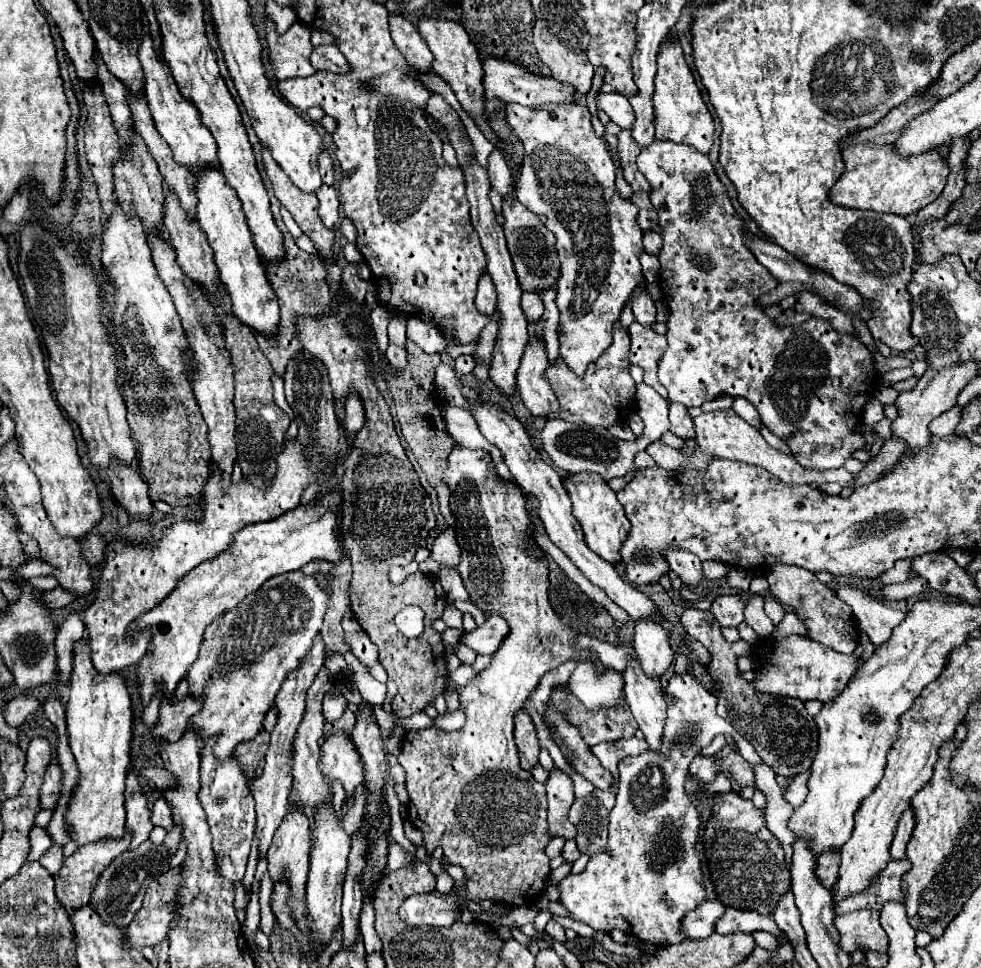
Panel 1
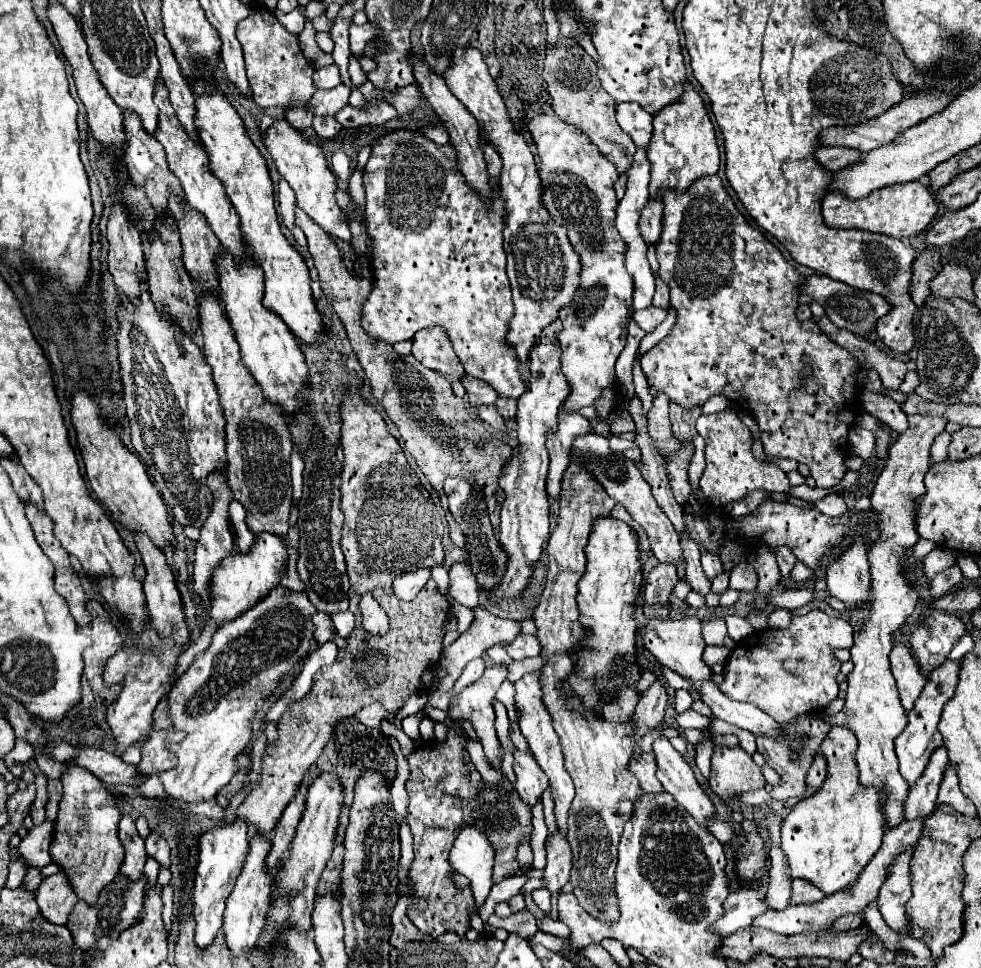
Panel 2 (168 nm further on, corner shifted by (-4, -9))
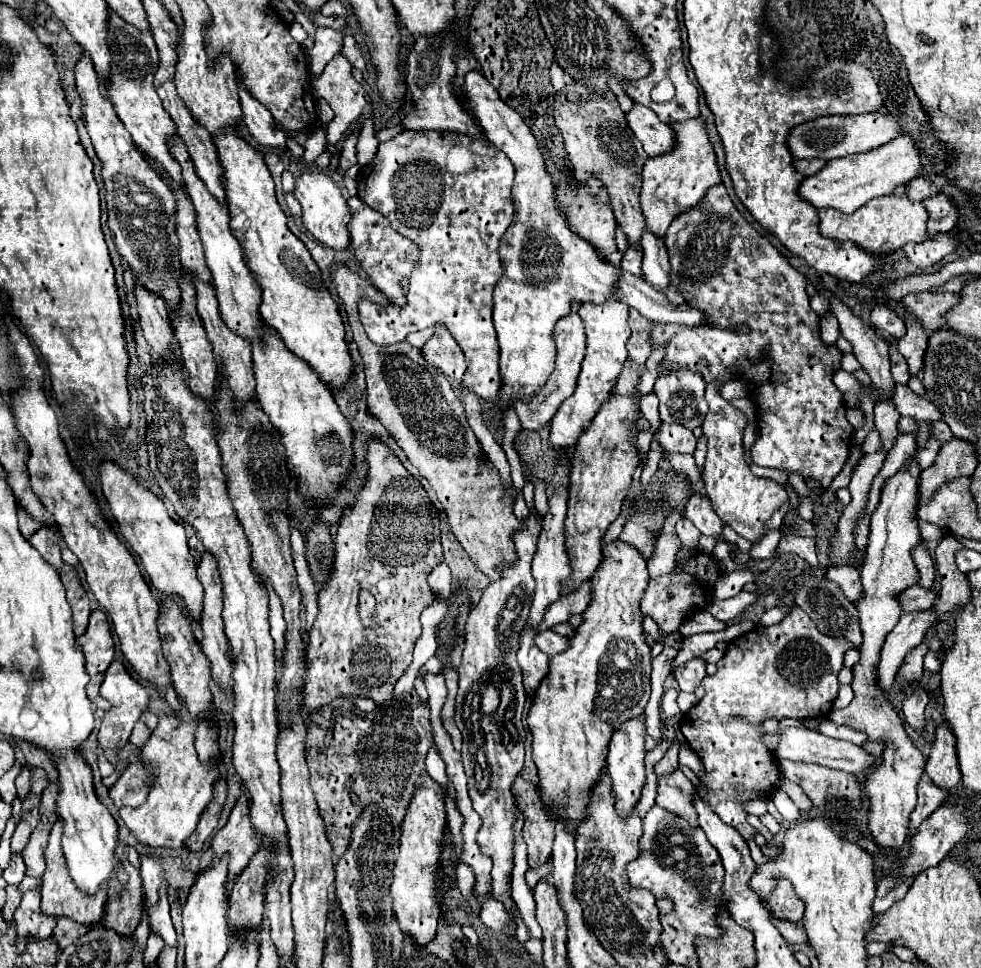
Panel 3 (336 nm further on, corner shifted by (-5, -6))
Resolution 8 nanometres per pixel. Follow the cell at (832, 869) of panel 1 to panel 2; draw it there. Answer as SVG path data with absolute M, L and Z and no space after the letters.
M793 880L791 882L791 904L813 904L823 898L823 892L813 888L813 884L807 884L805 880Z

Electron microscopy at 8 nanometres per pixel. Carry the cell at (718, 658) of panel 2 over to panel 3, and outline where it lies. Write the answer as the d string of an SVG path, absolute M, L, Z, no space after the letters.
M692 659L684 667L676 669L676 681L680 683L678 687L688 693L692 693L696 689L696 685L702 681L704 675L706 675L706 661L704 659Z

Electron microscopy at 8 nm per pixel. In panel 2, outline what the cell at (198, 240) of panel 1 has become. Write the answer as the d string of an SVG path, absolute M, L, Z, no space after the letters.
M199 296L199 322L201 322L201 332L203 332L203 354L207 364L213 370L213 380L219 392L223 416L225 416L225 432L227 432L227 476L229 476L229 488L233 492L233 498L243 504L247 510L247 526L249 530L257 536L261 532L269 534L279 534L285 536L289 532L289 510L291 510L291 466L289 466L289 456L291 456L291 434L289 434L289 424L283 418L281 410L267 402L259 384L251 376L251 372L243 366L241 356L239 356L239 344L233 336L231 324L227 316L223 316L221 304L215 304L215 300L207 300L207 296Z

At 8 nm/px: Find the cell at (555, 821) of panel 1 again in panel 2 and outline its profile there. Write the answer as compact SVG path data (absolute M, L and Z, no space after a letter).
M557 832L549 838L545 848L547 848L547 866L543 870L543 880L547 882L545 888L551 894L555 894L561 892L561 888L569 882L571 848L567 844L567 838L559 836Z

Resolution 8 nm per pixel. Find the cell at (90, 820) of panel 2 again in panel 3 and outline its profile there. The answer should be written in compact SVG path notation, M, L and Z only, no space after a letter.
M56 821L52 831L50 831L50 841L48 847L44 851L46 857L46 871L42 877L42 911L46 915L66 915L70 919L74 919L76 923L96 923L102 919L102 911L104 911L104 903L106 903L106 891L108 885L104 885L104 889L100 889L100 893L94 893L92 897L84 897L84 893L80 893L80 889L76 889L76 883L72 881L72 877L68 877L68 865L64 863L64 851L62 851L62 831L64 831L64 821Z

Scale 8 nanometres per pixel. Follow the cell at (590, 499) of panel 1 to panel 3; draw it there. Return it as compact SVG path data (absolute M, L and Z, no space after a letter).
M614 539L602 549L602 563L592 575L592 601L582 613L584 621L570 639L570 647L550 659L550 673L540 683L530 715L528 727L532 731L532 759L538 767L542 797L550 803L552 813L562 813L570 823L578 823L584 817L584 807L590 797L598 775L602 773L604 755L616 727L632 717L644 713L650 697L650 647L644 637L640 617L640 597L648 587L648 569L644 557L636 553L624 541Z

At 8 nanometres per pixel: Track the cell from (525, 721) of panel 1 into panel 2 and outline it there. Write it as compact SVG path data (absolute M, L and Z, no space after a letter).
M515 750L515 764L513 770L517 774L517 794L519 798L533 808L537 802L541 802L541 794L547 790L549 786L549 778L545 776L545 772L541 770L541 766L535 762L535 758L531 756L531 752L521 752Z

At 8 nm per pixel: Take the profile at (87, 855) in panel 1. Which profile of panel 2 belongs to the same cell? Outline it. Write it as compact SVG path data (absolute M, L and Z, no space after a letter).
M57 872L45 878L39 888L33 892L39 904L41 916L51 924L67 924L67 916L71 908L77 904L75 896L71 896L71 888L67 888L67 878L63 872Z

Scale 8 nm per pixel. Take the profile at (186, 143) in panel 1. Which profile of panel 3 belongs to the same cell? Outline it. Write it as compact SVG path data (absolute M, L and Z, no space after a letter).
M178 135L172 137L172 145L168 145L168 149L182 167L182 183L184 183L186 193L196 209L196 227L198 227L200 239L204 243L206 263L212 271L212 283L218 291L216 297L220 303L220 313L224 317L224 323L232 331L238 331L246 339L260 339L262 337L262 319L260 319L260 311L258 311L260 287L244 263L244 253L240 249L240 243L236 241L236 237L232 237L228 207L226 207L226 203L220 203L216 197L212 197L212 193L208 193L204 181L200 181L200 177L196 177L192 157L188 157L188 147L184 145L184 141L180 141Z

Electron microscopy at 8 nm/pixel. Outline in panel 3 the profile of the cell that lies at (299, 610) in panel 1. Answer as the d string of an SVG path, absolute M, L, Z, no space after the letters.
M180 701L178 715L170 713L162 717L148 743L142 747L142 761L156 767L154 787L146 803L142 803L138 809L120 809L120 817L124 819L128 829L134 831L138 843L146 843L150 847L180 849L190 833L196 829L200 813L212 801L212 789L218 779L218 765L200 763L194 749L194 731L196 723L192 723L192 715L188 713L188 709L184 709L184 701Z

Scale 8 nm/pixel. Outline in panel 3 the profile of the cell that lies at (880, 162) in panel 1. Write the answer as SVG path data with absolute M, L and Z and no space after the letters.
M906 193L874 197L852 215L844 215L834 209L818 209L818 215L820 215L820 233L824 237L836 241L854 241L862 249L868 249L872 253L890 253L898 247L904 247L910 241L920 243L928 237L926 231L928 211L924 209L922 203L908 201Z

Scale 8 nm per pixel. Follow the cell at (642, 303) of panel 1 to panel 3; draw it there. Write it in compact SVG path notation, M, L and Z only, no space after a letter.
M628 241L628 249L626 249L624 259L622 259L622 269L628 271L628 273L632 273L632 275L642 275L642 269L640 269L640 265L644 261L644 255L642 253L644 251L642 251L640 245Z

